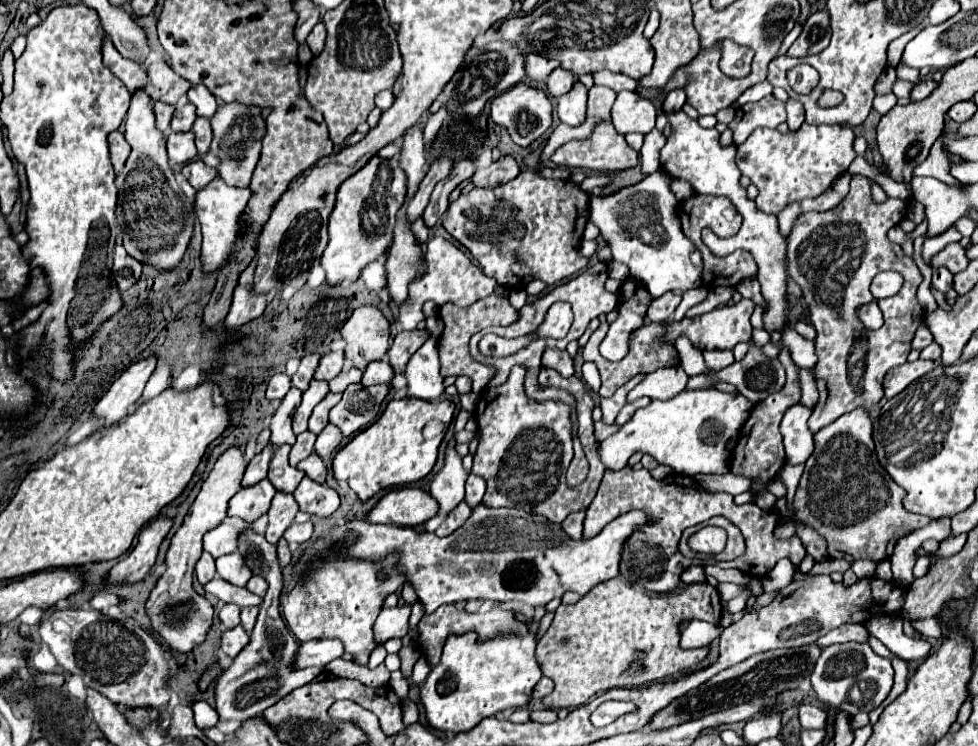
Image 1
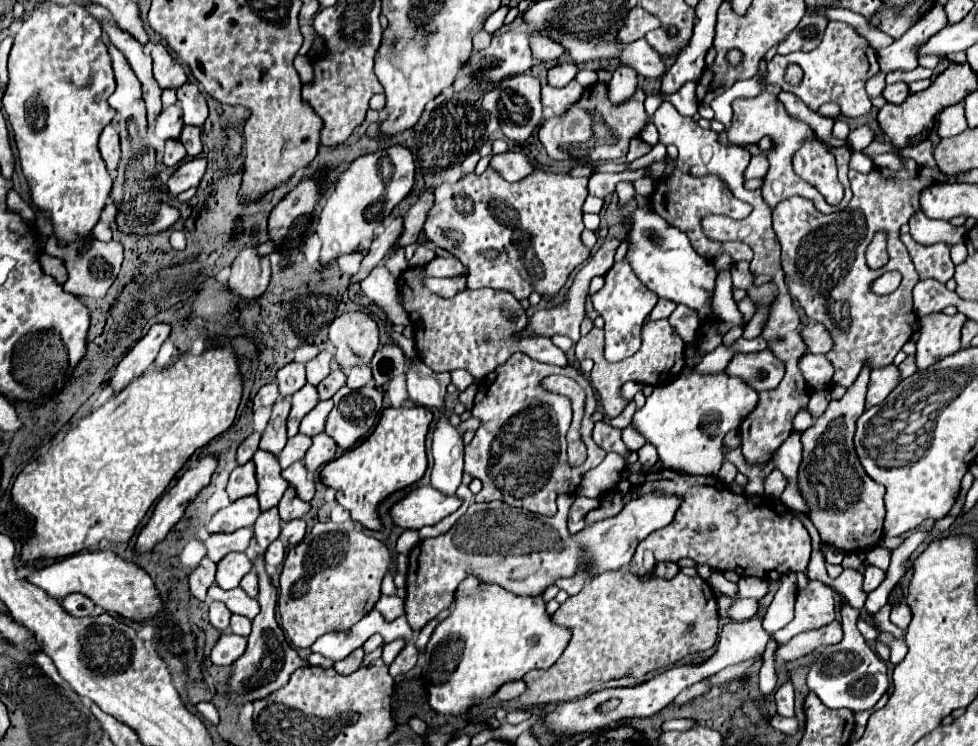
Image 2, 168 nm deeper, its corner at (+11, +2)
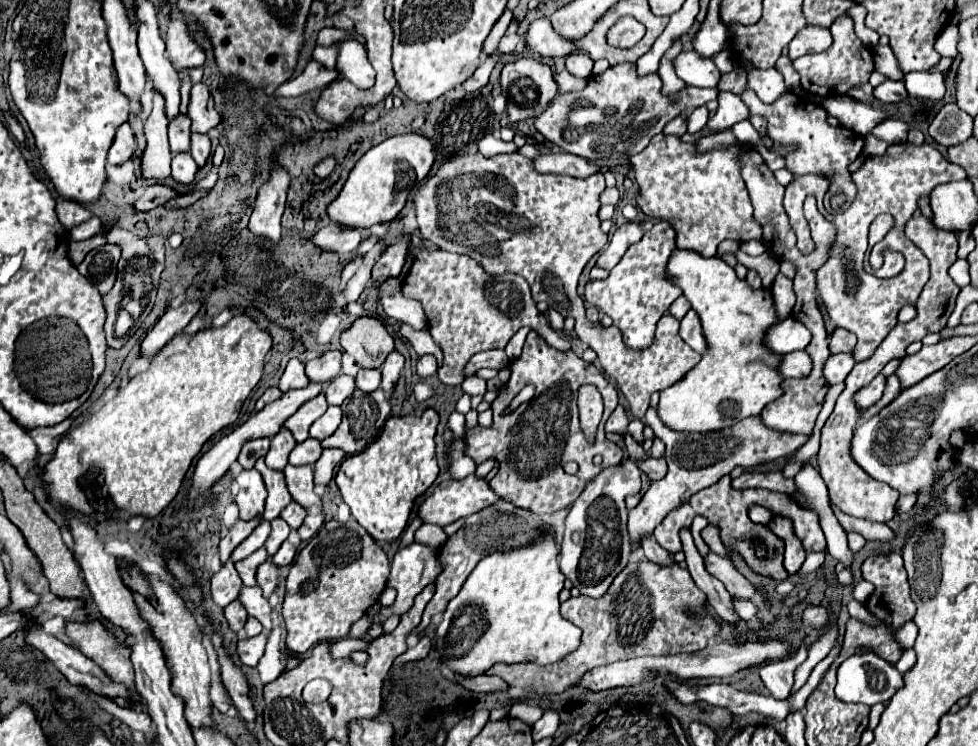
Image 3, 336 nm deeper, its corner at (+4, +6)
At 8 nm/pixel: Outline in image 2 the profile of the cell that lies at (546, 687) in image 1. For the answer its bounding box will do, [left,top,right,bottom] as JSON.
[496,681,526,701]

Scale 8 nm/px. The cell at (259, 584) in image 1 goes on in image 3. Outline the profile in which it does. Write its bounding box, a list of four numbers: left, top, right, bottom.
[257,563,277,597]

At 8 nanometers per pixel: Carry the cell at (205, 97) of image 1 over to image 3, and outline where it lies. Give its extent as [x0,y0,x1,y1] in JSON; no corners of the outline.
[189,83,221,133]

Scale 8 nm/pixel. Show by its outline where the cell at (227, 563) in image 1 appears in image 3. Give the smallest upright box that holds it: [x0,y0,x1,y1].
[235,547,269,585]

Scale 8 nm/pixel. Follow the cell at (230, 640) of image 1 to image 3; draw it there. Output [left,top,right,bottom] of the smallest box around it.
[237,633,267,667]

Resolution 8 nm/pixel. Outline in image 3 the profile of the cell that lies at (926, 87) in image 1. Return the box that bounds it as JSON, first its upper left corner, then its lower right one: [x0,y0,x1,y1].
[873,81,909,103]

